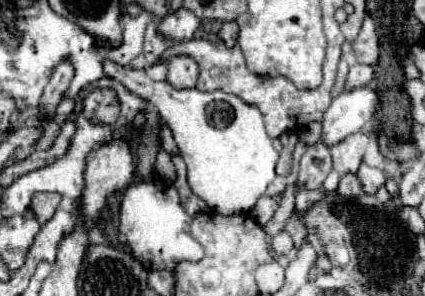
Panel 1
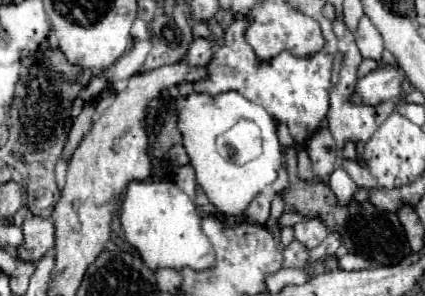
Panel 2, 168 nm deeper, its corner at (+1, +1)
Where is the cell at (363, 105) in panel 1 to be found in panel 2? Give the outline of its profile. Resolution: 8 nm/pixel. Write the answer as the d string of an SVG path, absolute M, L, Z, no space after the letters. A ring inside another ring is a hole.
M395 66L377 68L367 76L359 78L351 100L355 100L355 104L367 104L367 106L377 106L381 102L393 100L401 92L401 80L403 72L399 68Z

